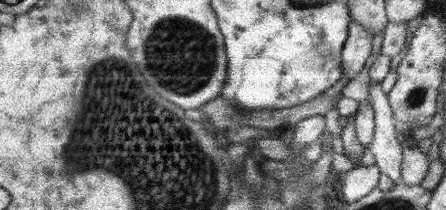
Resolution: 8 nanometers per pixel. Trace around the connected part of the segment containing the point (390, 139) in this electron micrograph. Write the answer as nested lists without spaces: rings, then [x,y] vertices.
[[[370,81],[371,105],[374,111],[374,137],[369,149],[375,157],[375,165],[380,173],[390,177],[395,184],[401,184],[403,165],[401,139],[396,135],[395,117],[389,103],[389,97],[379,84]]]

